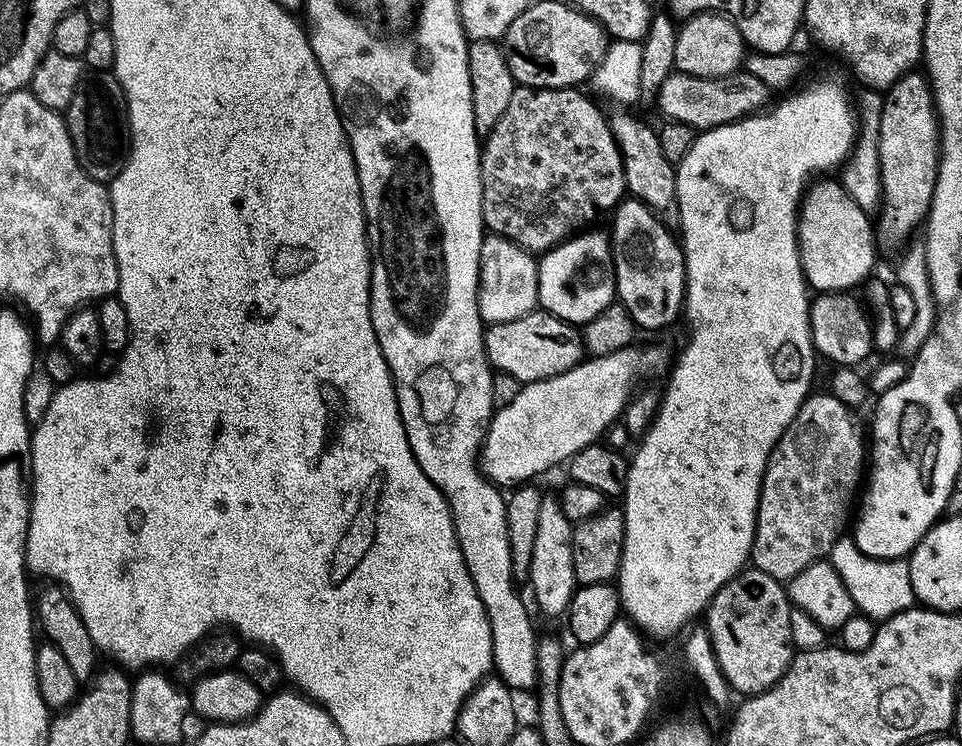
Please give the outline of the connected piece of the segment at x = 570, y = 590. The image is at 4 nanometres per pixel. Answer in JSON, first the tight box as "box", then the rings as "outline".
{"box":[527,495,578,617],"outline":[[[545,495],[542,510],[538,514],[538,535],[534,538],[534,558],[527,583],[532,584],[532,596],[537,606],[548,616],[563,617],[578,587],[574,574],[573,527],[566,514],[562,514],[559,499],[555,495]]]}

